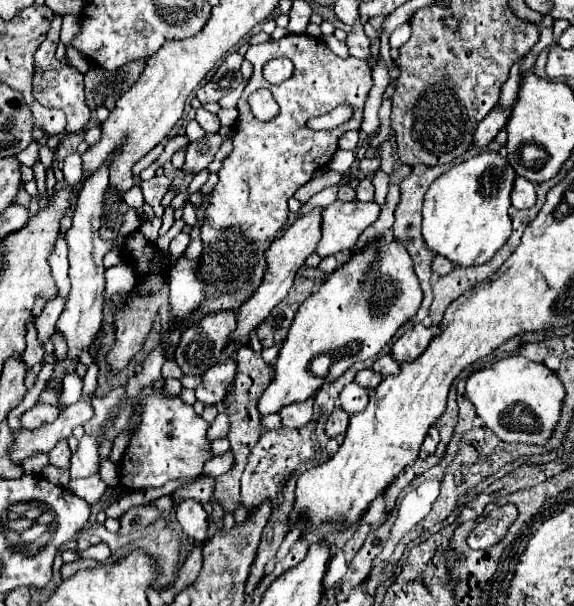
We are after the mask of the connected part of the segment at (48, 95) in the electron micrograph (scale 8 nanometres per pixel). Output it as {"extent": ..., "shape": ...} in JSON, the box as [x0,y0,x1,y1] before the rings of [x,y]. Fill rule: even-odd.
{"extent":[34,16,90,134],"shape":[[[54,16],[52,26],[46,34],[46,40],[40,44],[40,48],[34,54],[34,68],[36,68],[36,72],[34,72],[34,98],[46,108],[62,110],[66,114],[66,120],[68,120],[66,130],[70,134],[78,134],[90,118],[90,108],[84,102],[84,78],[82,78],[82,74],[76,68],[62,64],[54,56],[56,54],[56,42],[60,36],[60,24],[62,24],[62,18]]]}

